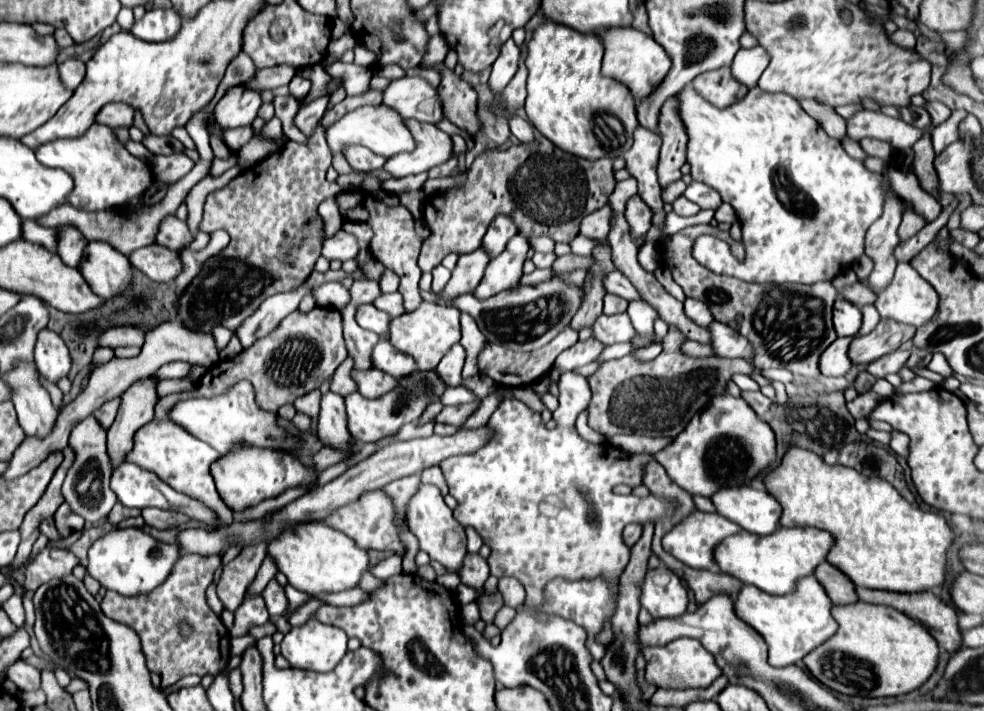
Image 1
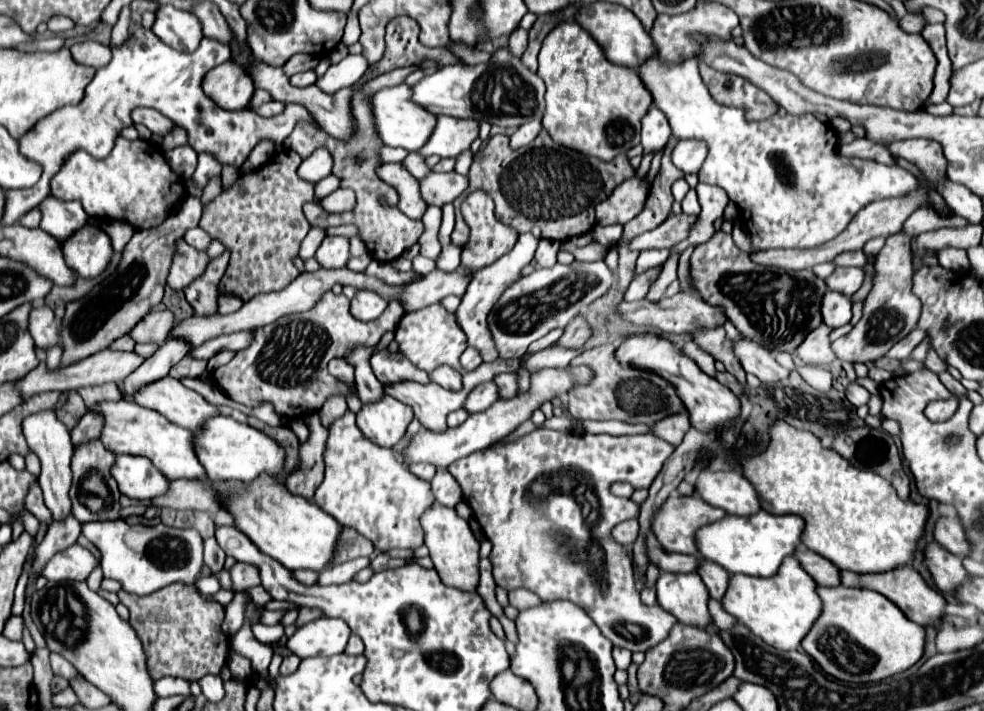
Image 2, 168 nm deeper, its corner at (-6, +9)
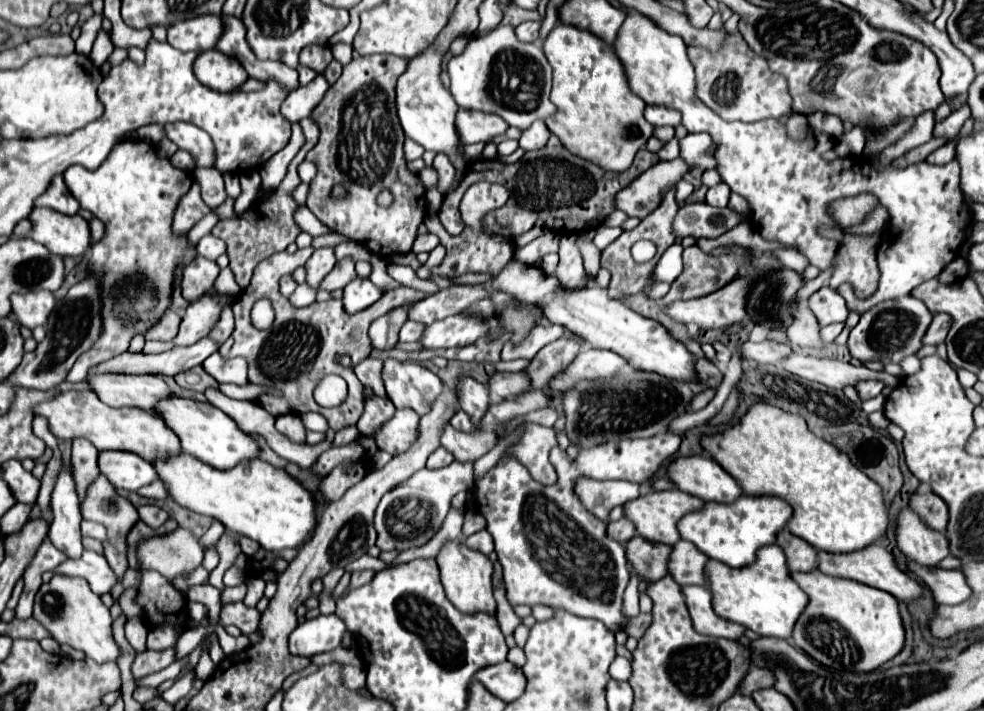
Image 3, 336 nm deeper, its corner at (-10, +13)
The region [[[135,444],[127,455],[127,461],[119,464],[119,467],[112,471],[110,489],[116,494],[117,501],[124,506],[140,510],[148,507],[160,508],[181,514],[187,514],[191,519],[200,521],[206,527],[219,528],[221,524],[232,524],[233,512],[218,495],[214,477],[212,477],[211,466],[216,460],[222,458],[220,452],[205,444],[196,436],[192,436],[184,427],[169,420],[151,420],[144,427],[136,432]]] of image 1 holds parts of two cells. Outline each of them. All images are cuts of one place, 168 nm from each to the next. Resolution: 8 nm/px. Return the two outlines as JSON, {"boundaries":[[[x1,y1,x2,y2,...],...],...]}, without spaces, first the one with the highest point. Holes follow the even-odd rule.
{"boundaries":[[[153,419,144,427,139,428,136,434,134,447,127,455,128,462,151,470,171,488,203,502,204,505,215,511,221,524,232,524,233,512,228,509,224,500,218,495,211,473,212,464,222,458,220,452,196,436,192,436,188,430,180,427,176,422,171,422,171,419,161,421]],[[125,461,119,464,119,467,112,471,110,489,116,494,117,501,120,501,124,506,132,509,139,508,140,510,148,507,160,508,161,510,169,510,181,514,187,514,191,519,200,521,206,527,219,528,221,521,217,517,215,511,204,505,203,502,195,500,183,492,176,491,171,488,166,482,158,478,157,474,141,468,133,462]]]}

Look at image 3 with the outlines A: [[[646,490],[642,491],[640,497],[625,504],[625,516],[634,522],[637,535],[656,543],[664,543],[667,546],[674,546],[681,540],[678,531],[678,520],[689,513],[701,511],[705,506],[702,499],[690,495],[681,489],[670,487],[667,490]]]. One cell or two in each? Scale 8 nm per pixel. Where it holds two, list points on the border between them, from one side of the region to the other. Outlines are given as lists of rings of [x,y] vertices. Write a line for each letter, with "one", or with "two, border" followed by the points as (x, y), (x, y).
A: one

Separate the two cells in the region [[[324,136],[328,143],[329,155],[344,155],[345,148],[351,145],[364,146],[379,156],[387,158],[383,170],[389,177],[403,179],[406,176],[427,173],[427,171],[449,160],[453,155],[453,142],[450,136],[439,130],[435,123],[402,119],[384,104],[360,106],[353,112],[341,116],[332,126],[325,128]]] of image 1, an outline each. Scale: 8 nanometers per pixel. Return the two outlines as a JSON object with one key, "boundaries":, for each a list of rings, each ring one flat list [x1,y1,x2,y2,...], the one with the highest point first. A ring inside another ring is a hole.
{"boundaries":[[[384,104,360,106,353,112,341,116,340,120,325,129,324,136,328,143,329,155,333,158,335,155,344,155,345,148,351,145,364,146,384,158,411,151,415,147,412,135,409,135,409,130,404,127,400,114]],[[403,119,403,124,409,130,409,135,412,135,415,147,411,151,400,152,387,158,383,170,389,177,403,179,406,176,427,173,453,155,452,139,439,130,435,123]]]}

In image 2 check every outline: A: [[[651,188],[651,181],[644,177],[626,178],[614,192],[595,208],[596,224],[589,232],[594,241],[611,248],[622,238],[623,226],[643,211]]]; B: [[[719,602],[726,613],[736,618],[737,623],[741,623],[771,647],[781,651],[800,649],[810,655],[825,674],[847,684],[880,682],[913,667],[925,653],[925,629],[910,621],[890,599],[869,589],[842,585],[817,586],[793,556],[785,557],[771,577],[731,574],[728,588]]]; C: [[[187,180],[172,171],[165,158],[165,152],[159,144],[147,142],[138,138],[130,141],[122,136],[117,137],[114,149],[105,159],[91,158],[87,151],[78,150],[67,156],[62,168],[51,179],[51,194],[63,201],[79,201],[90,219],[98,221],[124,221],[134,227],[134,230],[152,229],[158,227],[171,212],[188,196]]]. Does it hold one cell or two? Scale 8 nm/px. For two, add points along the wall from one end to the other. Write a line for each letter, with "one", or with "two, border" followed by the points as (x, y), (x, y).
A: two, border (596, 224), (606, 225), (618, 222), (623, 225)
B: two, border (817, 586), (815, 592), (821, 601), (821, 611), (801, 639), (800, 648)
C: one

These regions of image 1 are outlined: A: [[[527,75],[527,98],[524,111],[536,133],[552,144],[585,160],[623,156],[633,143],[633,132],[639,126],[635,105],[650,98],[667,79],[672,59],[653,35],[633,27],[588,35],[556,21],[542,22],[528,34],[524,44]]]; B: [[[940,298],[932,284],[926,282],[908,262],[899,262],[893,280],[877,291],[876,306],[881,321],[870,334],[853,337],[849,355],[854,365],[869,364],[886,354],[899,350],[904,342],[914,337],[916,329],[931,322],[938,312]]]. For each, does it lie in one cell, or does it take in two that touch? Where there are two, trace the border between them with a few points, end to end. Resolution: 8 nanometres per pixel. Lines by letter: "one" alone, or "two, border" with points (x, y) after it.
A: two, border (600, 34), (599, 36), (603, 44), (602, 72), (619, 81), (636, 103)
B: two, border (881, 319), (893, 319), (897, 322), (908, 324), (915, 329)

